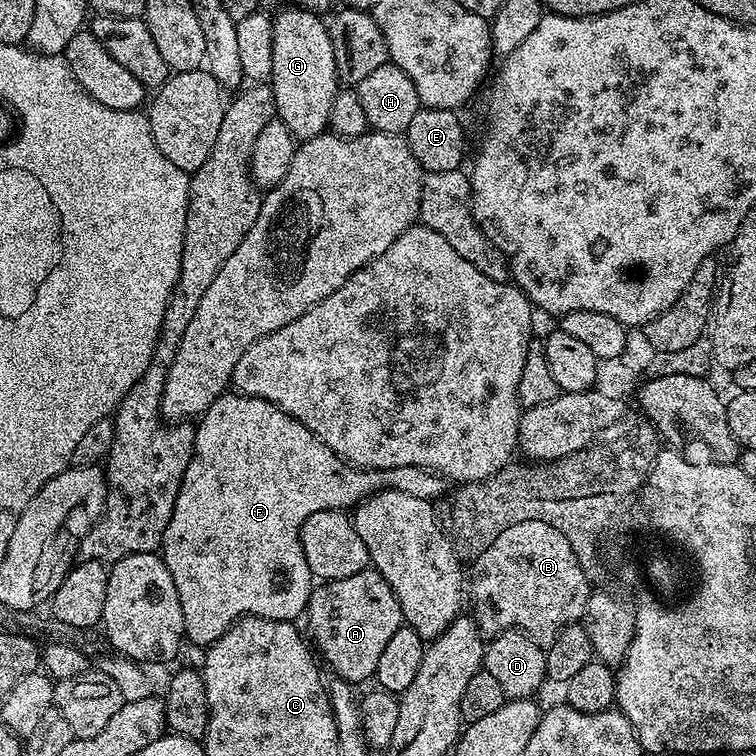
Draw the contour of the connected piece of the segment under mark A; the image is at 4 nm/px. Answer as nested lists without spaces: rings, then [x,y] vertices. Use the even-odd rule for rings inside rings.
[[[369,566],[358,574],[350,574],[350,578],[317,583],[308,599],[307,620],[306,632],[319,659],[325,665],[328,663],[339,679],[359,686],[363,680],[371,681],[375,677],[378,658],[390,642],[394,630],[404,624],[404,615],[386,578]]]

